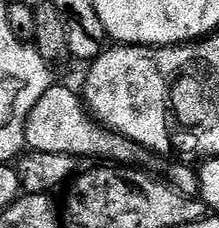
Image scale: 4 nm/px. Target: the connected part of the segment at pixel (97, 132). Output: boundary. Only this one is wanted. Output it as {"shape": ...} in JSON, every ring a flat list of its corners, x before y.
{"shape":[[54,85,50,89,46,89,46,93,42,93,38,105,34,105,34,109,29,113,26,121,24,141,33,151,66,153,77,157,85,155,88,159,96,159,92,161,111,161,116,165,135,164,132,162,135,161,136,154,138,154,138,148,135,143,132,143,125,135,120,135,117,131,110,131,104,124,96,122,86,110,83,98,77,92,75,95,70,88,60,87,60,85]]}

